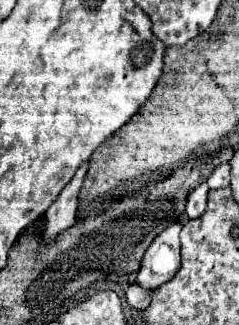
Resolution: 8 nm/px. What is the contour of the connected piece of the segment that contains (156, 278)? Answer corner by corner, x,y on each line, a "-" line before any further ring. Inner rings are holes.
175,222
167,226
147,248
147,254
143,256
141,268
135,278
135,282
145,290
159,288
161,284
169,282
179,270
181,266
179,232
181,232
181,224

